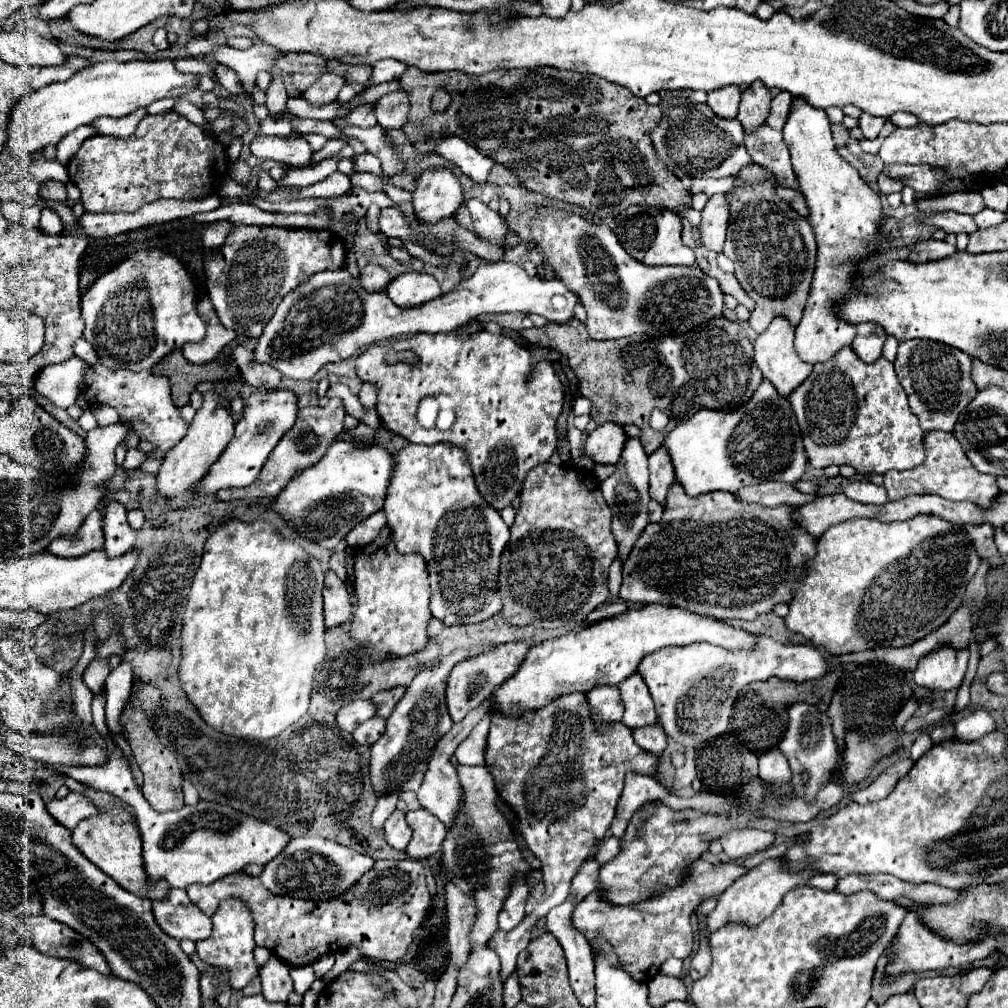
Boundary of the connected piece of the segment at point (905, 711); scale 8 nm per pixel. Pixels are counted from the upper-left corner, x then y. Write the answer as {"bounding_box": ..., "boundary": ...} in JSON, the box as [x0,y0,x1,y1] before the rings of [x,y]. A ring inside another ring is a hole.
{"bounding_box":[894,698,919,730],"boundary":[[[910,698],[910,701],[908,701],[902,708],[900,709],[900,712],[896,715],[896,718],[894,720],[894,726],[898,730],[902,730],[905,723],[914,715],[916,710],[919,707],[919,703],[915,698]]]}

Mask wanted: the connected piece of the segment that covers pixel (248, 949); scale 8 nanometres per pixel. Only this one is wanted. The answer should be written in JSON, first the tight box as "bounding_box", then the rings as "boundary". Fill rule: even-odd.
{"bounding_box":[196,900,258,990],"boundary":[[[224,900],[218,906],[216,914],[212,916],[212,924],[214,924],[214,930],[212,930],[210,938],[200,940],[196,944],[196,952],[198,952],[202,962],[228,970],[230,986],[236,988],[236,990],[242,990],[258,974],[258,964],[254,960],[254,954],[252,954],[256,944],[254,944],[254,938],[252,938],[254,922],[250,918],[250,912],[248,912],[248,908],[240,900]]]}

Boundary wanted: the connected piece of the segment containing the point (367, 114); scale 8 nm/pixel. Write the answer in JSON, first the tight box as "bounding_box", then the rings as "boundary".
{"bounding_box":[334,104,378,128],"boundary":[[[360,104],[360,106],[356,106],[346,118],[334,118],[334,124],[336,124],[336,126],[352,124],[352,126],[360,126],[360,128],[376,126],[378,120],[376,120],[376,116],[374,116],[374,104]]]}

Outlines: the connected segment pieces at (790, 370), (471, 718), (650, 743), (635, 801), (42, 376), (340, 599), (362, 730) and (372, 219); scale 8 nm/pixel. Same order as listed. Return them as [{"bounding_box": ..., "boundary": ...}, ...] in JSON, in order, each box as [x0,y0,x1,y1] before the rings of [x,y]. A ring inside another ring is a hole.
[{"bounding_box":[754,316,812,396],"boundary":[[[778,316],[772,320],[772,324],[762,332],[754,342],[754,364],[760,368],[762,376],[770,380],[780,396],[788,396],[796,386],[800,386],[812,372],[812,364],[806,364],[798,358],[794,350],[794,326],[784,318]]]},{"bounding_box":[418,698,494,828],"boundary":[[[486,698],[478,708],[470,710],[468,716],[466,716],[462,722],[458,722],[458,724],[452,726],[452,730],[436,744],[436,748],[434,748],[434,752],[432,752],[432,758],[430,758],[430,762],[428,762],[428,770],[426,770],[426,774],[424,774],[424,782],[422,782],[420,790],[418,790],[418,800],[420,800],[422,808],[426,808],[430,814],[438,816],[438,820],[442,820],[442,824],[444,824],[446,828],[452,828],[452,826],[454,826],[454,820],[456,820],[456,816],[458,816],[458,812],[460,812],[460,808],[462,808],[462,804],[464,804],[464,794],[462,794],[462,788],[460,788],[460,784],[458,784],[458,774],[456,774],[454,766],[450,764],[450,756],[454,754],[456,746],[472,732],[472,728],[474,728],[482,718],[490,716],[492,712],[494,712],[494,710],[492,710],[492,698]]]},{"bounding_box":[632,724,666,754],"boundary":[[[650,724],[650,728],[634,728],[632,732],[634,742],[640,744],[640,748],[652,752],[652,754],[662,754],[662,750],[666,748],[666,732],[660,724]]]},{"bounding_box":[610,772,690,838],"boundary":[[[628,772],[624,792],[618,800],[618,808],[616,808],[616,816],[614,816],[614,822],[610,826],[610,832],[614,836],[622,838],[630,818],[634,816],[634,812],[638,808],[642,808],[644,804],[656,802],[656,800],[666,804],[668,808],[674,808],[674,810],[690,808],[690,798],[680,798],[680,796],[668,792],[656,778]]]},{"bounding_box":[36,356,86,408],"boundary":[[[72,356],[70,360],[54,366],[46,366],[36,378],[36,392],[52,400],[60,408],[68,408],[76,402],[76,396],[84,384],[86,362]]]},{"bounding_box":[324,572,352,628],"boundary":[[[328,572],[324,582],[324,624],[326,628],[342,626],[350,620],[350,616],[352,604],[346,584],[338,576],[334,576],[334,572]]]},{"bounding_box":[352,716,386,746],"boundary":[[[374,716],[374,718],[370,718],[368,722],[360,724],[360,726],[352,732],[352,736],[354,736],[354,740],[358,740],[358,744],[370,746],[372,742],[376,742],[376,740],[384,734],[384,728],[386,728],[386,720],[380,718],[380,716]]]},{"bounding_box":[366,204,381,233],"boundary":[[[375,204],[370,206],[370,208],[367,210],[366,213],[367,227],[373,233],[380,232],[378,228],[378,217],[380,215],[380,212],[381,210]]]}]

